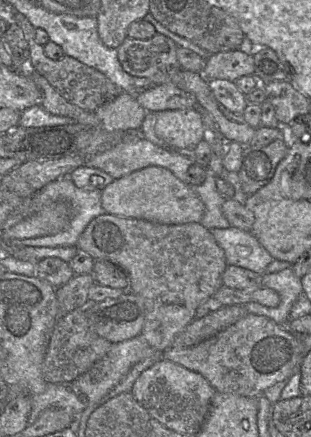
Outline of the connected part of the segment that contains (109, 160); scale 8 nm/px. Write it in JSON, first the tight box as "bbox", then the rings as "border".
{"bbox":[84,136,193,183],"border":[[[142,136],[139,139],[123,141],[110,150],[88,157],[84,165],[100,169],[111,175],[114,180],[146,167],[160,166],[170,170],[180,181],[187,183],[187,172],[193,163],[191,152],[182,152],[158,146]]]}

